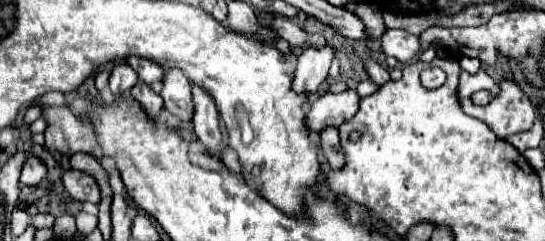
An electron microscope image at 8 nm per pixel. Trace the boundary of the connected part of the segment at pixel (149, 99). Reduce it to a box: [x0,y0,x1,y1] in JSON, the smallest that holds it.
[131,81,163,119]

